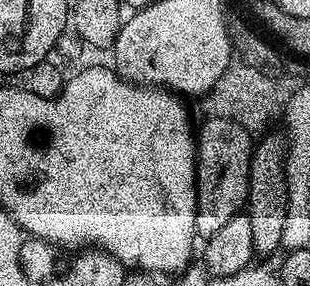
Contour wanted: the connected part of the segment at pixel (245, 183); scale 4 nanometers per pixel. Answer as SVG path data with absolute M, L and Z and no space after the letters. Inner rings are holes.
M216 115L210 116L210 121L205 121L195 133L197 142L197 214L195 215L195 233L198 238L207 239L211 235L215 235L215 231L219 231L219 227L227 227L227 223L233 218L236 213L242 212L246 208L249 200L249 155L253 152L254 142L251 138L251 133L239 123L230 119L230 117L219 117Z

